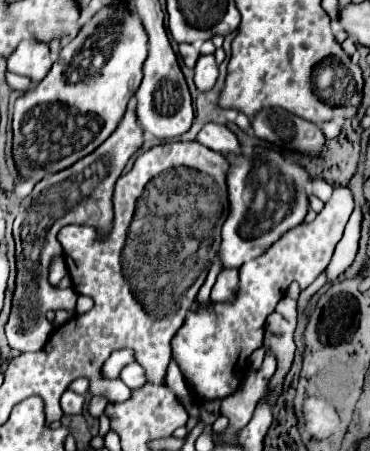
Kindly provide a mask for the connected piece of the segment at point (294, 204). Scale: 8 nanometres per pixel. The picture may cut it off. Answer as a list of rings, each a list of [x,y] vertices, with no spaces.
[[[263,143],[255,145],[249,153],[241,155],[225,155],[229,161],[227,167],[227,193],[229,193],[229,215],[225,219],[225,225],[221,229],[221,259],[223,267],[241,267],[245,261],[251,261],[259,255],[263,255],[277,239],[281,239],[283,233],[291,231],[293,227],[301,225],[307,211],[309,211],[309,195],[305,189],[305,183],[311,181],[305,167],[287,161],[275,147]]]

